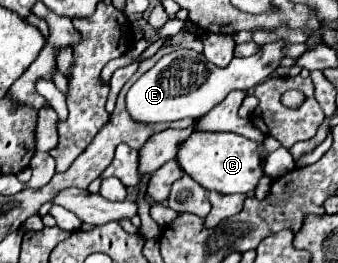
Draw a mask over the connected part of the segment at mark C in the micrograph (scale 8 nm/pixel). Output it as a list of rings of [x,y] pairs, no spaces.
[[[193,132],[179,144],[175,160],[179,168],[197,180],[205,190],[221,194],[251,194],[263,176],[259,144],[231,132]]]

